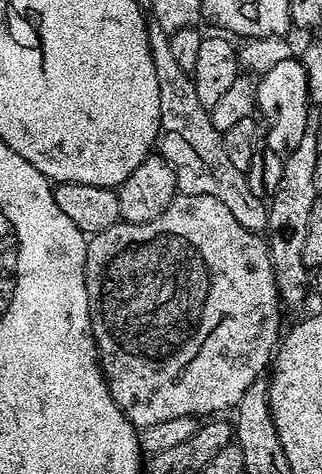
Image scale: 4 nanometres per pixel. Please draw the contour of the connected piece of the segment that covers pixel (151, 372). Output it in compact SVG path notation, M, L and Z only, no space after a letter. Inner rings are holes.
M176 194L169 209L148 223L117 222L105 233L97 233L87 239L87 260L85 261L85 277L87 278L87 296L89 297L89 313L91 314L91 332L95 338L95 348L99 351L99 366L103 368L103 376L107 378L107 387L111 391L113 401L125 413L125 417L137 429L171 423L181 417L215 417L238 408L241 397L245 397L245 389L253 385L268 370L277 344L281 339L279 331L279 286L275 280L275 270L271 267L271 254L267 252L267 244L262 234L242 227L217 201L217 197L204 195Z

